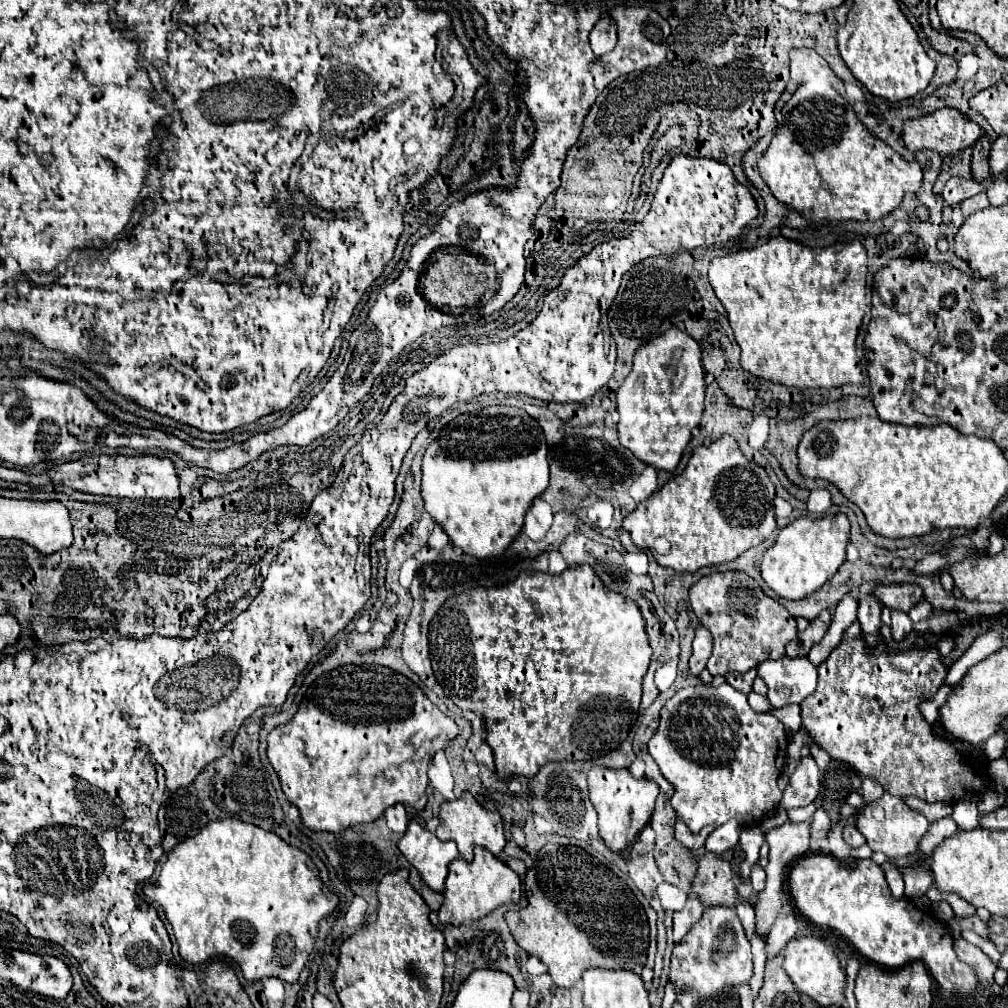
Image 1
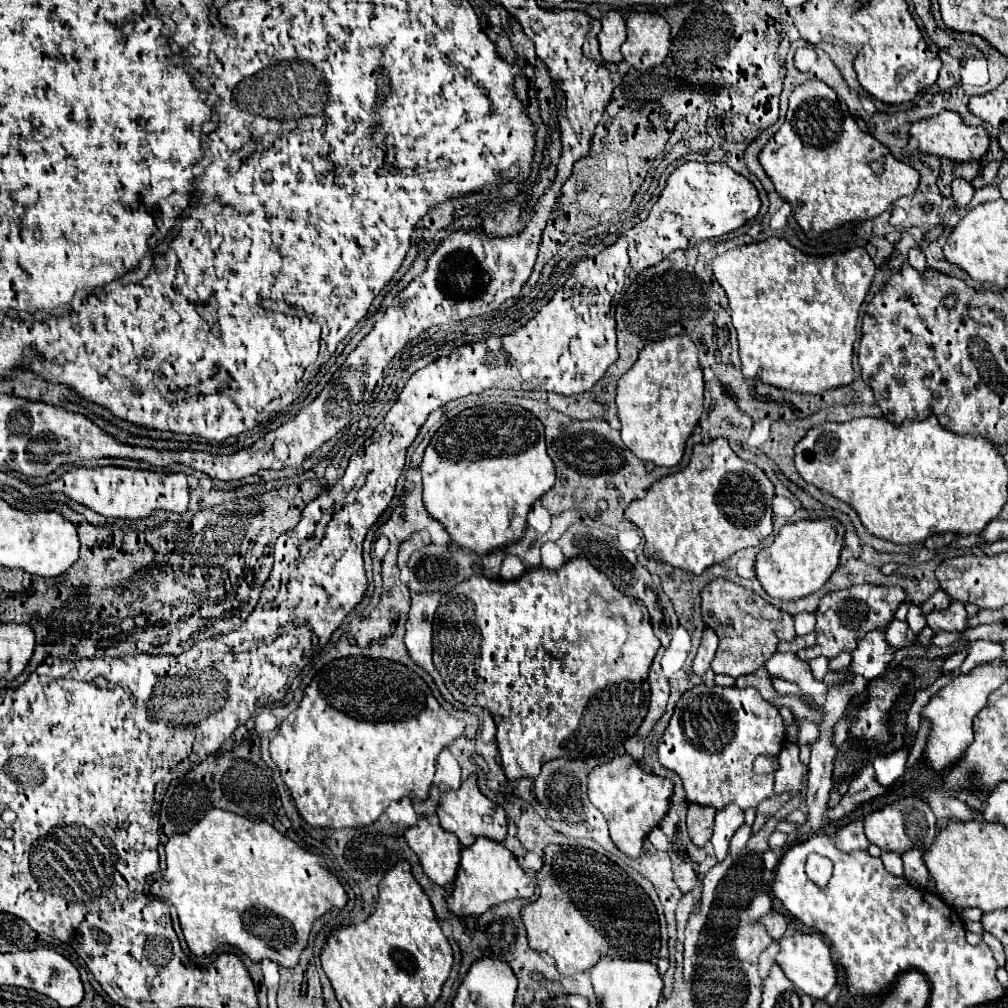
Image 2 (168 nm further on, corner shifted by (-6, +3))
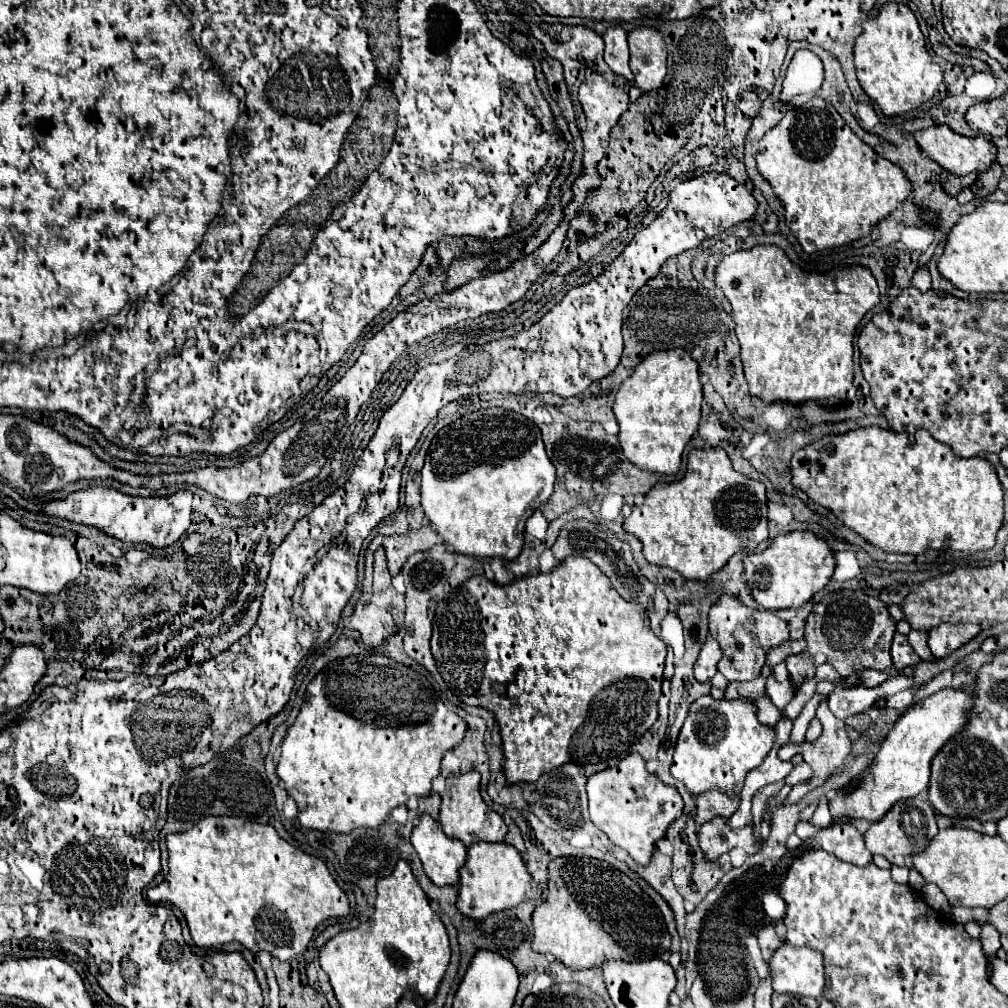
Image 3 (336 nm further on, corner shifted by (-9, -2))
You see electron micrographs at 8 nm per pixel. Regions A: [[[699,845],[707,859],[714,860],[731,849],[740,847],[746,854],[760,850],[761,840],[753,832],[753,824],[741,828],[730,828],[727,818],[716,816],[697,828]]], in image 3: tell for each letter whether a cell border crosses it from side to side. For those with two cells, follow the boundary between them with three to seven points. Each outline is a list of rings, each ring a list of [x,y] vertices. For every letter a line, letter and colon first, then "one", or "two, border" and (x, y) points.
A: one

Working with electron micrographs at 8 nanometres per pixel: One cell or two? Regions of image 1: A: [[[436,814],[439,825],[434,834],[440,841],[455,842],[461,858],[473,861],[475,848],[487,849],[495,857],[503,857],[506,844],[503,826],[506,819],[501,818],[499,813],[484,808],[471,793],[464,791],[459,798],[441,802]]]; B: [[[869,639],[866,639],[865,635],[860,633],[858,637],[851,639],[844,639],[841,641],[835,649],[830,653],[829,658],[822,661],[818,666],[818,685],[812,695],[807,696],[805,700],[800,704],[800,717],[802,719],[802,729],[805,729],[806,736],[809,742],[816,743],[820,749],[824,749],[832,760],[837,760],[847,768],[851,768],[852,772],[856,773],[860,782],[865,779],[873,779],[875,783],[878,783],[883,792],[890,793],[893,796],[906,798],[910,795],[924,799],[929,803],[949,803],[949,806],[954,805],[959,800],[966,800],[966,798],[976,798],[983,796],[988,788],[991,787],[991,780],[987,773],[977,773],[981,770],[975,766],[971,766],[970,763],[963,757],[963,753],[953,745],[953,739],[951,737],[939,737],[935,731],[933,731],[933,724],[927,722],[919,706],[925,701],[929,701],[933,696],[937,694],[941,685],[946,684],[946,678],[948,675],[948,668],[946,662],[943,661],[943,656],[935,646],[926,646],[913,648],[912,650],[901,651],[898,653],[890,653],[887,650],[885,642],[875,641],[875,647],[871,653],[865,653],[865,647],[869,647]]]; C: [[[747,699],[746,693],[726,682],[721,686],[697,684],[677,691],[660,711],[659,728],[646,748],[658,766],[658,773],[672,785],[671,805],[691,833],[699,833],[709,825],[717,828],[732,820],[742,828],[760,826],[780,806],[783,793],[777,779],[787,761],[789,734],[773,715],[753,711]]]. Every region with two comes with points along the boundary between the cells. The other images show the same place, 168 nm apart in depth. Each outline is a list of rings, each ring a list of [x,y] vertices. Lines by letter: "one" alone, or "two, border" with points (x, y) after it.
A: one
B: one
C: one

